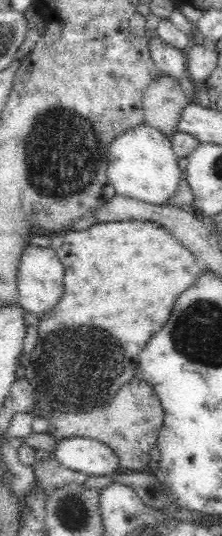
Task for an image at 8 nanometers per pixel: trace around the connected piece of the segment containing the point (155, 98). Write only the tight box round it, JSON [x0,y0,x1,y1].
[142,75,189,138]

